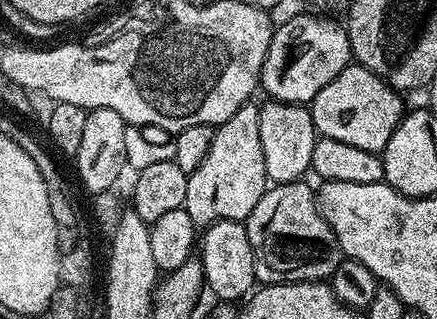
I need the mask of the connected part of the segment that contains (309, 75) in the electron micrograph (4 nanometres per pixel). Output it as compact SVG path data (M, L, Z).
M294 16L281 25L275 27L268 54L264 54L264 66L262 67L262 78L260 81L261 91L267 92L270 100L278 100L281 104L309 105L310 101L340 74L352 62L350 54L350 39L345 27L341 23L333 24L330 20L324 20L318 16Z

